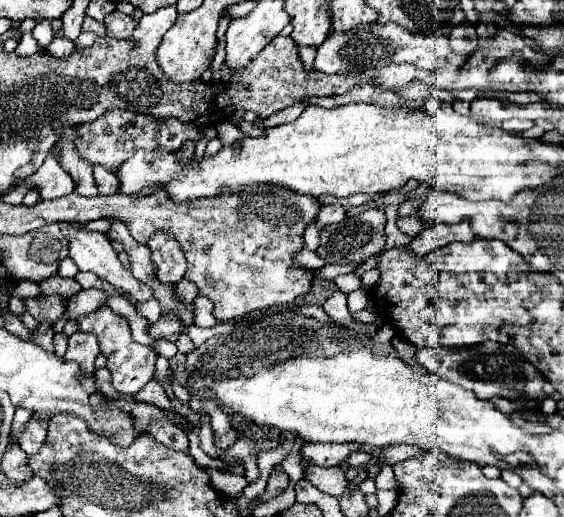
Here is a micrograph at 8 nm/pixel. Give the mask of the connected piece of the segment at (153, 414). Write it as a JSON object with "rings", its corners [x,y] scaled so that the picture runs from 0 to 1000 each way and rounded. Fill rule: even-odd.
{"rings":[[[207,774],[207,785],[215,793],[232,797],[243,816],[243,828],[261,832],[261,839],[289,855],[296,867],[307,867],[317,874],[335,867],[332,839],[317,832],[314,824],[307,824],[285,789],[257,781],[257,778],[218,778],[218,774]]]}

